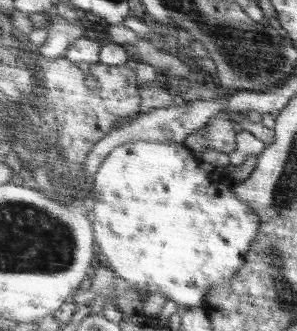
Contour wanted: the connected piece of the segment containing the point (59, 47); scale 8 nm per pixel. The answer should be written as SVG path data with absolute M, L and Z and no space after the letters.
M58 18L47 26L46 42L40 47L43 57L58 59L64 57L66 50L80 38L85 36L84 26L80 22L69 23Z

